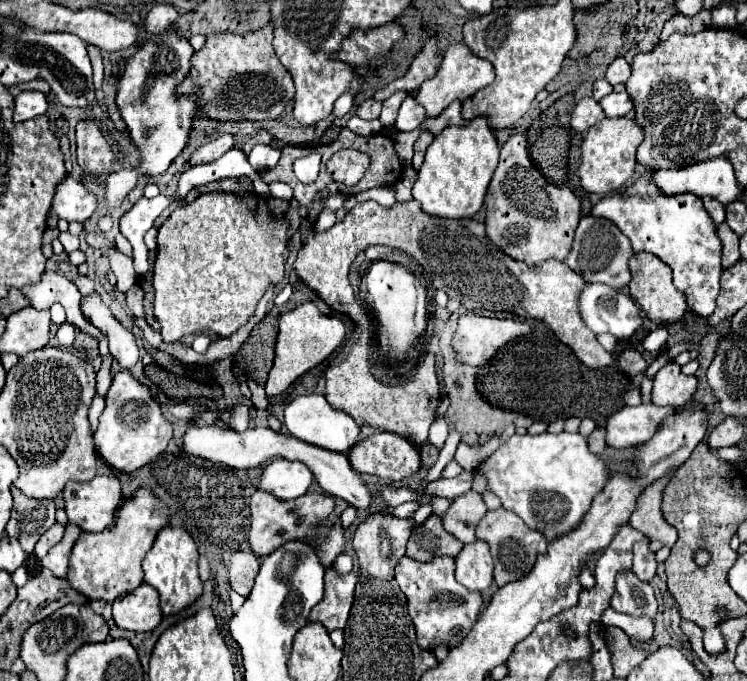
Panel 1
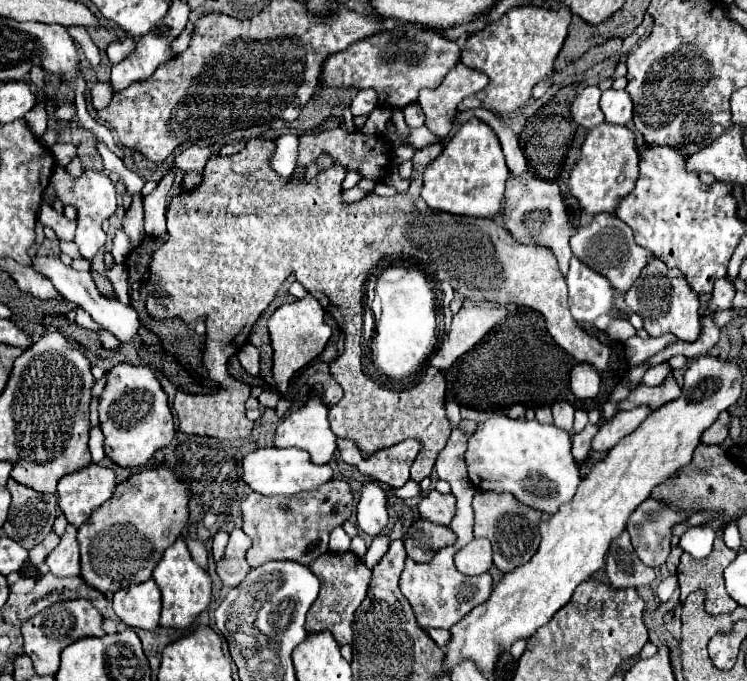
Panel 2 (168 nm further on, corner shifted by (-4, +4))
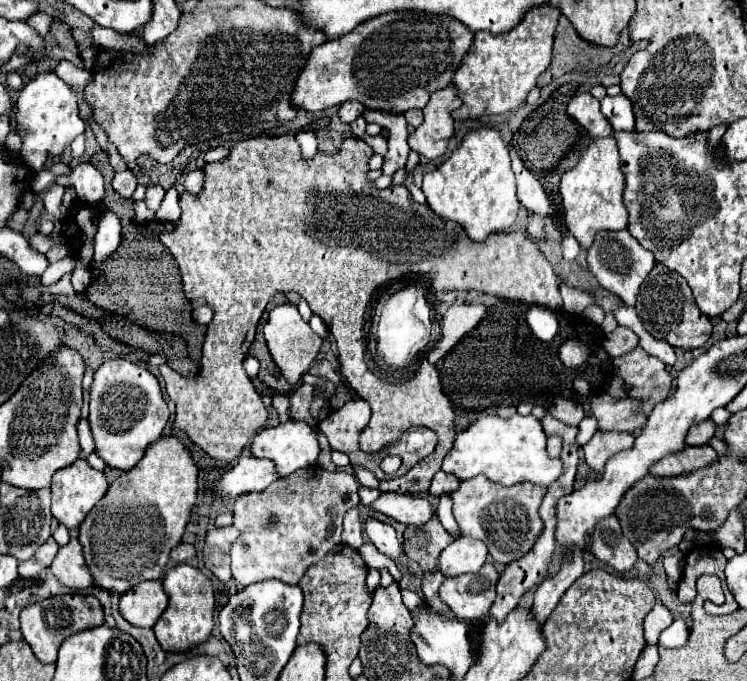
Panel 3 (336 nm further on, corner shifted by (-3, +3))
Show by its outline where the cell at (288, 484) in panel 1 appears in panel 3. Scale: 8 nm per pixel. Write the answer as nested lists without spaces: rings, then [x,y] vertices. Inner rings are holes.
[[[250,455],[240,457],[238,463],[218,479],[214,491],[220,495],[240,495],[266,489],[278,479],[280,475],[276,473],[276,465],[272,465],[272,461]]]

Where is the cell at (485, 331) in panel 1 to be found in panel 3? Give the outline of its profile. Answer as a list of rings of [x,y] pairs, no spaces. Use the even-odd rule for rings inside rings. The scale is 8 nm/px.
[[[450,305],[442,317],[442,339],[428,351],[426,359],[434,365],[442,359],[458,341],[462,341],[488,313],[486,305]]]

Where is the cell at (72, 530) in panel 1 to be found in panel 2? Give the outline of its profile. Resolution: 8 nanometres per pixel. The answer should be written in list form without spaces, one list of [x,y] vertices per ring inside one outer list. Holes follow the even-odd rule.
[[[67,526],[65,534],[61,536],[59,546],[47,556],[47,566],[55,576],[79,576],[79,544],[77,544],[77,528]]]

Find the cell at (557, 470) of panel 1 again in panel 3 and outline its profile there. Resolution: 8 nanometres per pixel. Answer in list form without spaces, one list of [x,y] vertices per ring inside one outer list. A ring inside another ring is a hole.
[[[484,415],[470,423],[470,427],[456,435],[456,441],[444,457],[442,471],[456,475],[460,481],[476,475],[486,475],[492,483],[514,485],[530,481],[534,485],[552,485],[562,473],[562,461],[550,459],[546,451],[546,433],[542,423],[532,415],[514,415],[502,419],[498,415]]]

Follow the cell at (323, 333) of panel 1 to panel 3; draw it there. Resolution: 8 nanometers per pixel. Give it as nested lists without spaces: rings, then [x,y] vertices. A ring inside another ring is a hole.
[[[292,303],[276,305],[268,313],[268,321],[264,323],[264,337],[268,341],[268,349],[270,349],[270,355],[276,363],[276,367],[280,369],[282,377],[292,385],[296,385],[300,381],[300,377],[310,369],[310,365],[316,359],[318,349],[322,345],[322,339],[310,329],[310,325],[302,319],[296,305],[292,305]]]

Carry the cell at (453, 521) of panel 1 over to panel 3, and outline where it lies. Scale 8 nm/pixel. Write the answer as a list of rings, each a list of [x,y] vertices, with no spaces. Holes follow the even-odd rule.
[[[384,493],[370,507],[404,525],[424,525],[434,515],[432,503],[426,497],[414,497],[414,495],[408,497],[400,493]]]

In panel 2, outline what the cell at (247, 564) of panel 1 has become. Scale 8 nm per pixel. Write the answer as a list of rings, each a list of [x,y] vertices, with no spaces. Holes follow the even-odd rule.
[[[233,528],[223,558],[215,564],[217,576],[221,582],[229,588],[241,584],[241,580],[251,570],[249,564],[245,564],[245,552],[249,548],[249,536],[241,528]]]

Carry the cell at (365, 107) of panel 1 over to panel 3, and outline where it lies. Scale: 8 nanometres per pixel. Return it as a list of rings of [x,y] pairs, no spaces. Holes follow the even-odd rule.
[[[348,101],[348,103],[344,103],[342,107],[340,107],[340,111],[338,111],[338,117],[344,121],[344,123],[352,123],[358,115],[362,115],[362,111],[364,111],[366,107],[364,105],[360,105],[358,101]]]

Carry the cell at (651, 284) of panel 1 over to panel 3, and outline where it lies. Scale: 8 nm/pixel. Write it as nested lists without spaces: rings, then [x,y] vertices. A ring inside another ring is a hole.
[[[656,263],[654,269],[644,279],[644,285],[640,287],[640,293],[638,293],[634,307],[636,307],[638,317],[644,323],[646,331],[650,335],[654,335],[656,339],[666,341],[674,347],[682,347],[682,349],[702,347],[712,333],[710,317],[700,313],[700,309],[696,307],[686,279],[680,277],[676,271],[666,269],[660,263]]]

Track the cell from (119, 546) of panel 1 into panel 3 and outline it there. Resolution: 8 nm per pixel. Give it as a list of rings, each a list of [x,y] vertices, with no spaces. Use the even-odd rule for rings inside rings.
[[[162,437],[154,441],[148,449],[144,459],[132,467],[130,471],[122,473],[108,489],[108,493],[94,505],[88,517],[80,525],[80,543],[84,547],[86,565],[94,577],[94,585],[110,591],[110,593],[124,593],[136,587],[140,581],[146,579],[162,579],[166,565],[170,563],[170,551],[176,547],[184,535],[186,523],[190,519],[190,511],[196,503],[196,483],[198,469],[190,459],[188,449],[176,437]]]

